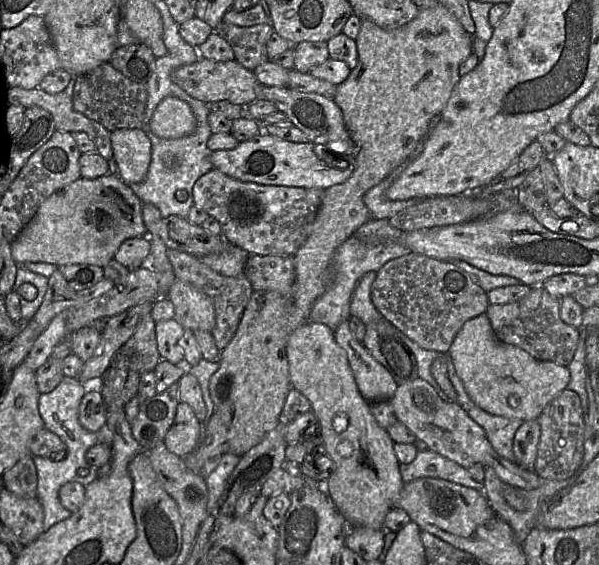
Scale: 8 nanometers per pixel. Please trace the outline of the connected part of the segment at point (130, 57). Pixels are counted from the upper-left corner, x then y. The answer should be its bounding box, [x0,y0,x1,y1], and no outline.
[108,42,156,84]

